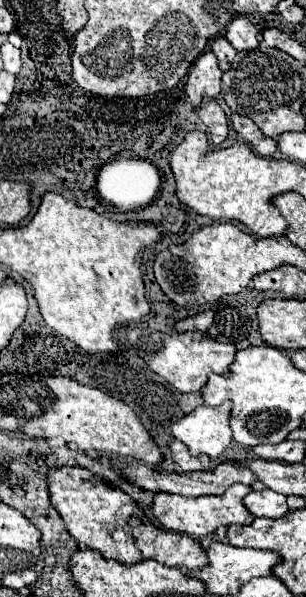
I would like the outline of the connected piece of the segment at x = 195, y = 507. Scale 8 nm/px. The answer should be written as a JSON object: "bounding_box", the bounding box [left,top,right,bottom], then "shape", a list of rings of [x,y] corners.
{"bounding_box":[153,484,253,538],"shape":[[[233,484],[225,494],[221,496],[179,496],[179,494],[155,494],[153,498],[153,512],[157,520],[173,532],[189,534],[193,538],[201,538],[205,534],[213,534],[219,526],[231,526],[231,524],[251,524],[253,516],[245,508],[243,498],[251,492],[251,486],[245,484]]]}

